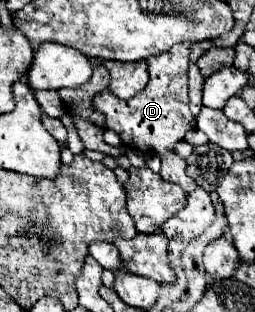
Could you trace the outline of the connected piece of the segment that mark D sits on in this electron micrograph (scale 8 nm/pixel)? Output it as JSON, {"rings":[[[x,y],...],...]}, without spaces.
{"rings":[[[178,43],[170,51],[148,59],[148,85],[132,99],[118,99],[110,89],[96,93],[94,103],[104,113],[104,129],[116,131],[126,147],[134,147],[140,153],[158,153],[162,159],[162,177],[178,177],[180,157],[170,155],[172,147],[184,139],[184,135],[196,127],[196,119],[188,109],[188,61],[192,43]]]}

